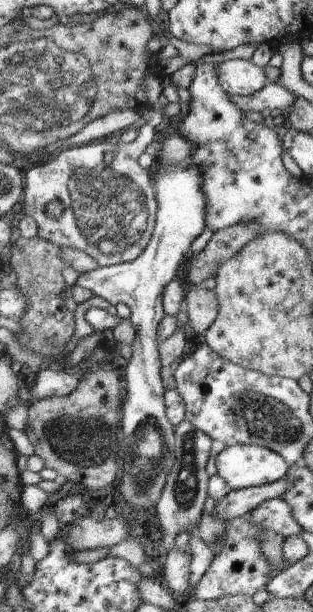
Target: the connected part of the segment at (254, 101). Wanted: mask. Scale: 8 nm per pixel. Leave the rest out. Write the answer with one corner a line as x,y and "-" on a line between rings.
267,82
260,91
254,95
229,95
232,103
236,104
243,112
247,110
258,111
259,113
269,110
274,114
288,112
292,103
296,101
296,94
282,87
280,83

